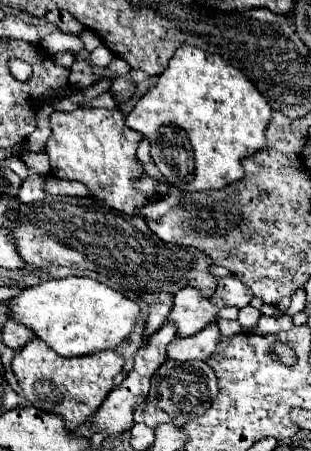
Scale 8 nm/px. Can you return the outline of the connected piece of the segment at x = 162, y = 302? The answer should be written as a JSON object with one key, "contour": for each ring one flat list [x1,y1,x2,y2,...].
{"contour":[[143,294,143,300,149,304,149,316,147,316,147,330,145,334,151,336,169,316,169,310,173,308,173,294]]}

